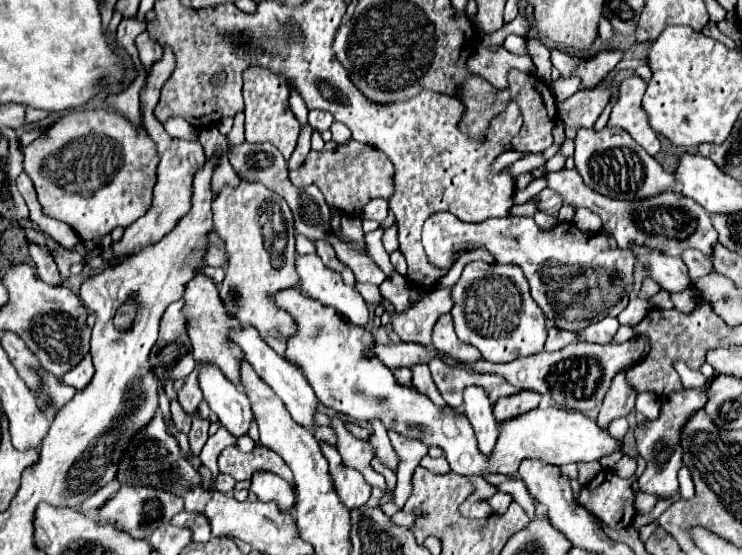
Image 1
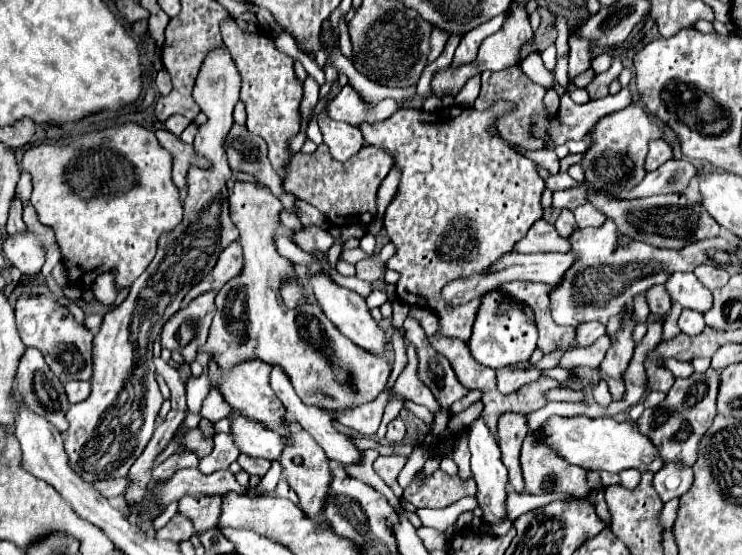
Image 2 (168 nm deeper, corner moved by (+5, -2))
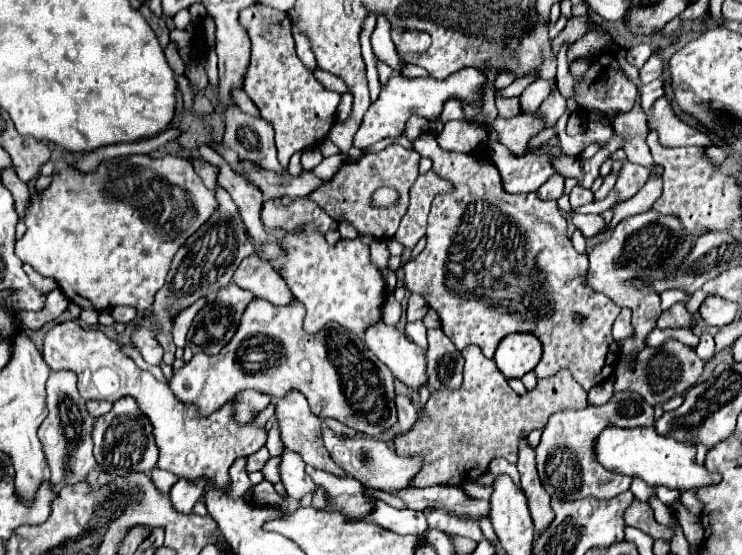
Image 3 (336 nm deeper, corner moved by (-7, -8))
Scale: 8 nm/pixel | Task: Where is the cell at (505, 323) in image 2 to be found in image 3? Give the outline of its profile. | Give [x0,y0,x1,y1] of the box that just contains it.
[494,332,542,378]

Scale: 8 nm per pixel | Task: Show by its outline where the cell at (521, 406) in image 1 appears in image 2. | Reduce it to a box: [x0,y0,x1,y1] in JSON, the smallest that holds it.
[498,412,528,492]

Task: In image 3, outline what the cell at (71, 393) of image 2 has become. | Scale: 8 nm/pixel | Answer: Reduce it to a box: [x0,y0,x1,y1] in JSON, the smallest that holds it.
[88,400,112,418]

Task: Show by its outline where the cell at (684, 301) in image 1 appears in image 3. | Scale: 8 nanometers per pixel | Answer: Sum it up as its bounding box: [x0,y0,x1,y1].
[696,334,714,362]

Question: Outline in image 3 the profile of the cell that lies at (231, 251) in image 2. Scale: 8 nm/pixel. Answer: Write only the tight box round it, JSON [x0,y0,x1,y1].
[232,256,294,306]

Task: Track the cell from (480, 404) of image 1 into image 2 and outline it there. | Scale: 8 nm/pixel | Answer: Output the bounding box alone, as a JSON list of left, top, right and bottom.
[468,418,508,522]

